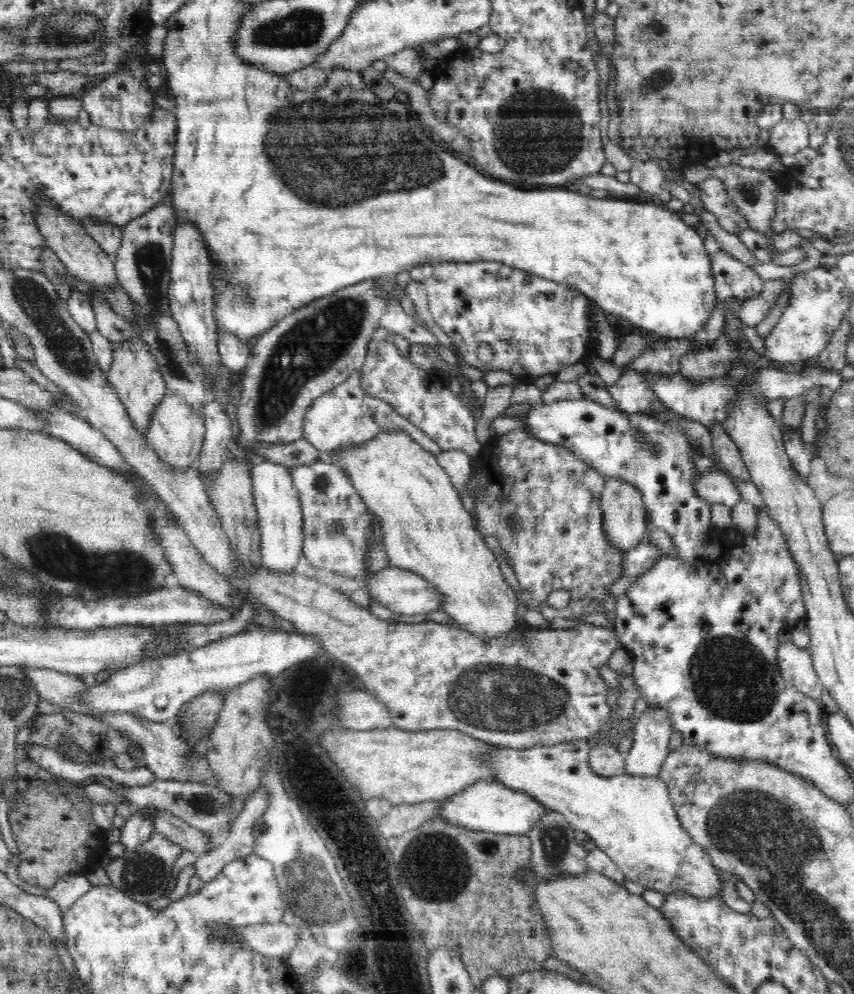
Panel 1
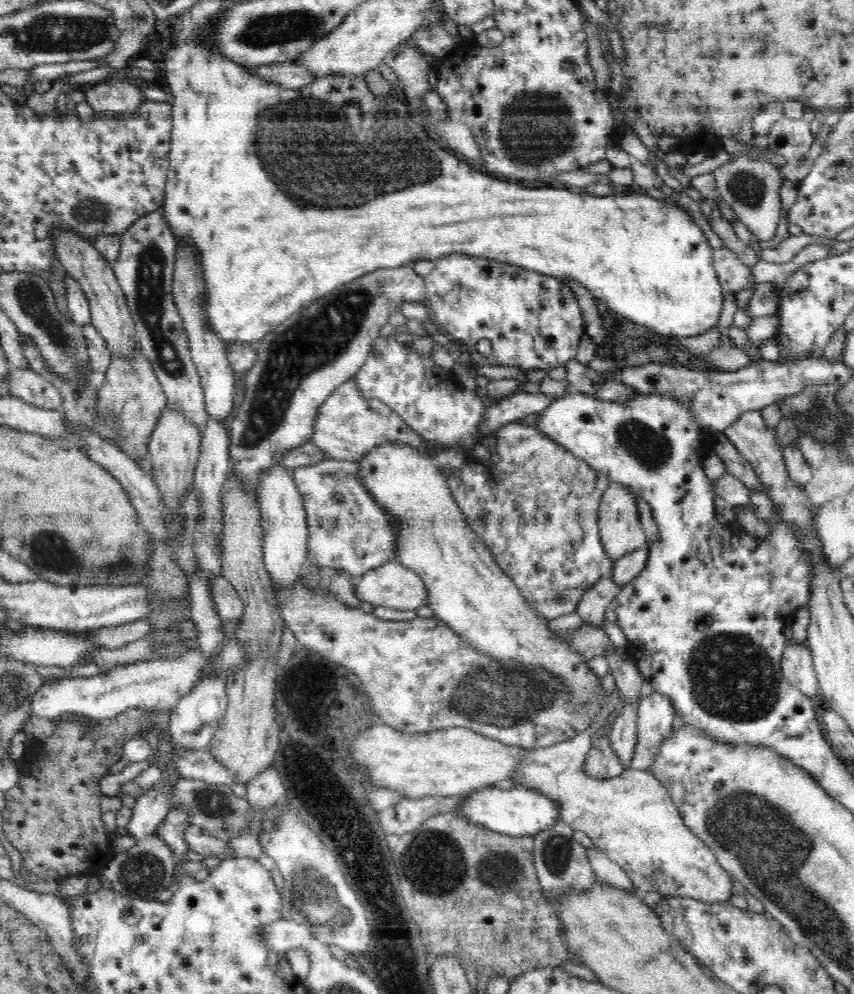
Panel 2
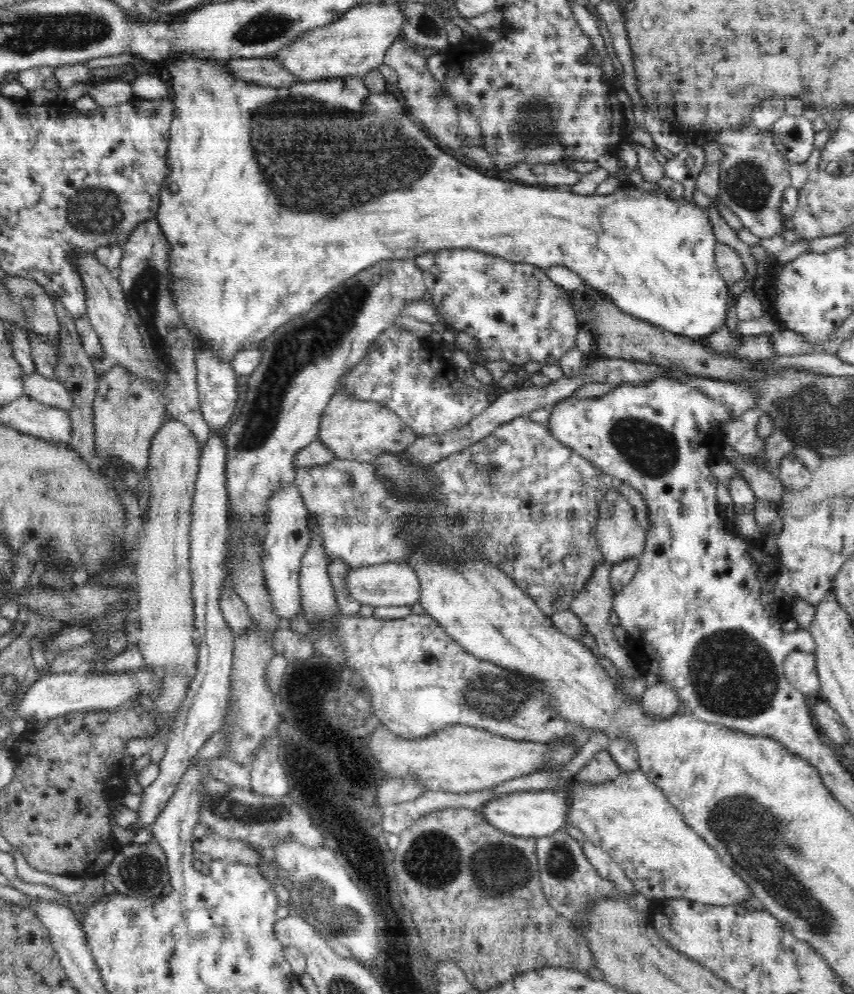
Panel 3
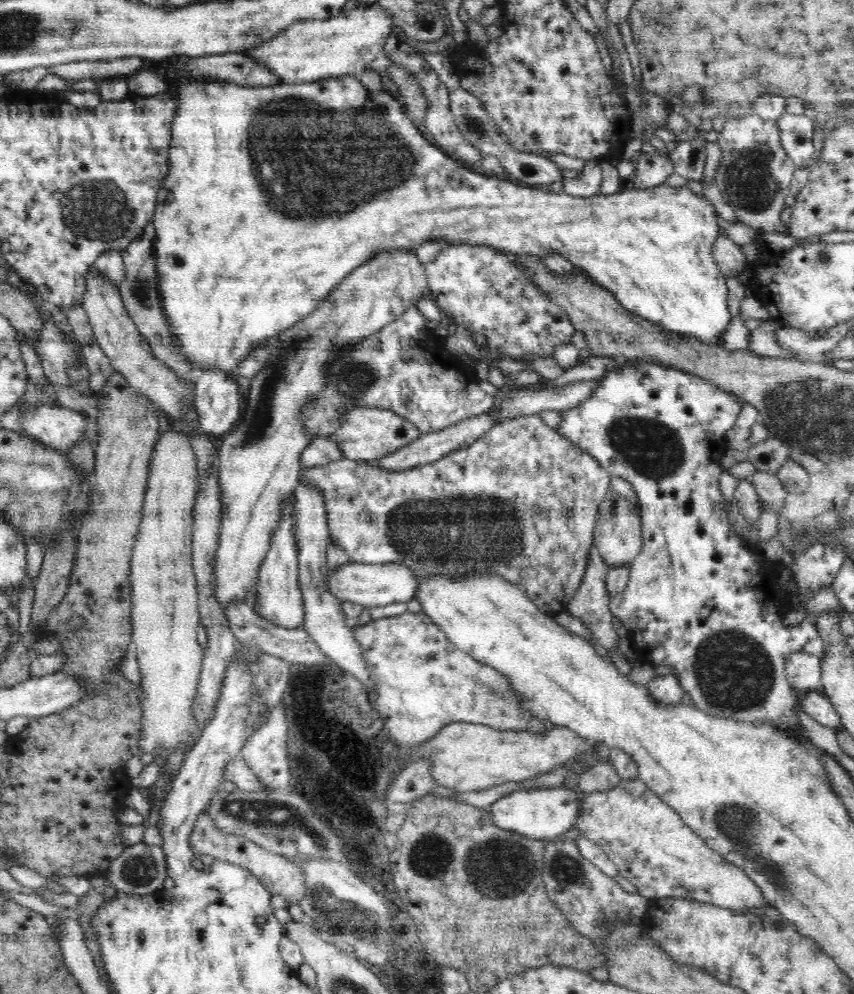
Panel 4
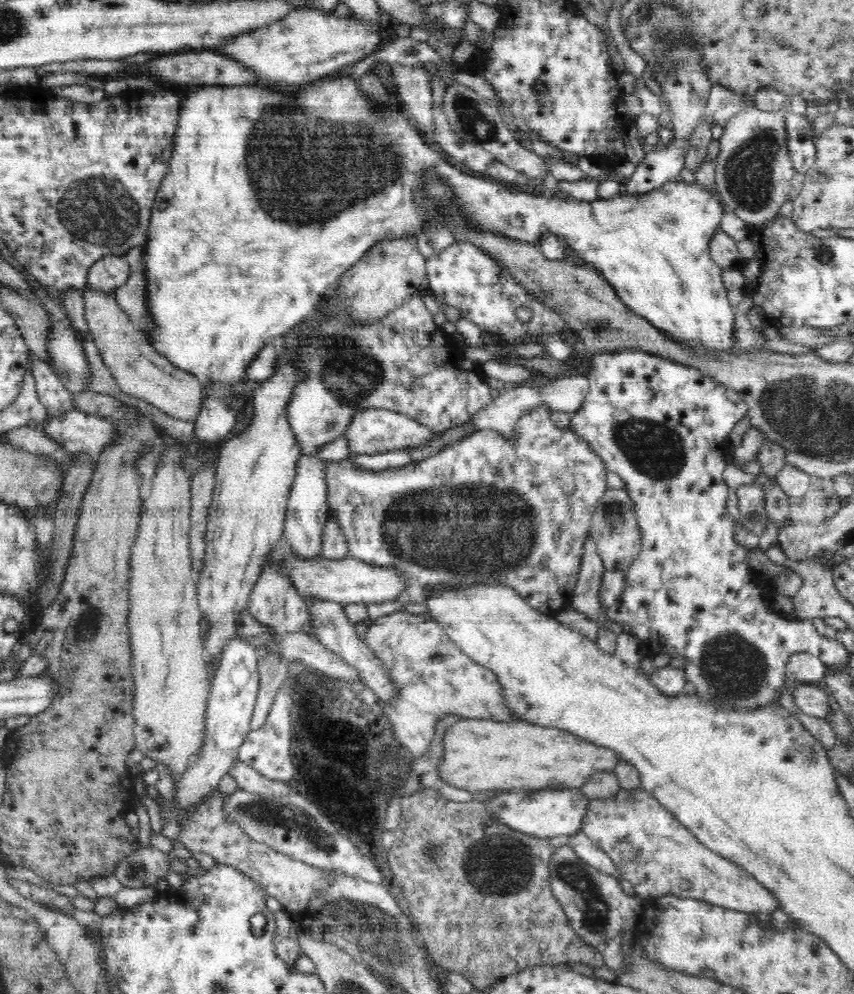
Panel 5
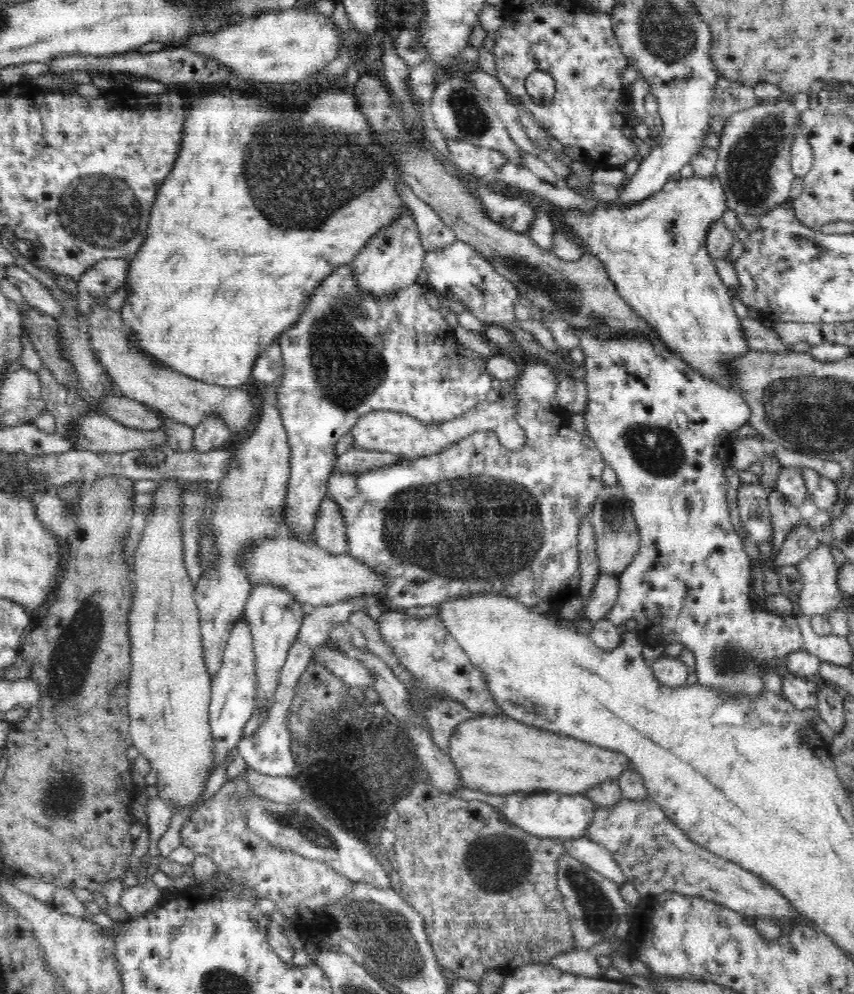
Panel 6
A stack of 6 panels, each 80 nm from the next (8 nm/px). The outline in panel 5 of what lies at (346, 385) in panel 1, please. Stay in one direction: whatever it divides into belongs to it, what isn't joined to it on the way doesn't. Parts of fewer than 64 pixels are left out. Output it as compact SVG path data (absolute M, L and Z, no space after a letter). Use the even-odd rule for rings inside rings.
M369 409L360 412L348 424L344 437L348 439L350 455L378 454L392 452L404 448L424 448L432 438L444 434L444 431L434 431L408 418L406 415L394 413L385 409Z

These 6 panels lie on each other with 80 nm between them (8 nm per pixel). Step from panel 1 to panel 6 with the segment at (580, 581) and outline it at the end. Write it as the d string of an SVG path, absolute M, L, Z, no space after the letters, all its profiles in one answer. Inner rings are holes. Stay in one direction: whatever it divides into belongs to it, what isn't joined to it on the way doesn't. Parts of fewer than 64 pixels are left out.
M541 361L541 362L526 362L526 364L524 364L524 369L523 369L523 370L522 370L522 371L521 371L521 373L520 373L520 374L519 374L519 375L518 375L518 376L517 376L517 380L516 380L516 384L514 384L514 386L511 386L511 387L510 387L510 389L509 389L509 390L508 390L508 392L506 392L506 393L505 393L505 395L504 395L504 396L502 396L502 395L500 395L500 399L501 399L501 398L502 398L502 397L505 397L505 396L507 396L507 398L513 398L513 400L515 400L515 402L518 402L518 406L516 406L516 413L515 413L515 417L514 417L514 420L515 420L515 421L516 421L516 422L517 422L517 423L518 423L518 424L519 424L519 425L520 425L520 428L522 428L522 430L523 430L523 431L524 431L524 432L525 432L525 435L526 435L526 443L524 443L524 446L521 446L521 448L520 448L520 450L508 450L508 449L507 449L507 447L505 447L505 446L504 446L504 445L503 445L503 444L502 444L502 443L501 443L501 442L500 442L500 439L499 439L499 436L498 436L498 435L497 435L497 434L496 434L496 433L495 433L495 432L494 432L494 431L487 431L487 430L483 430L483 431L478 431L478 432L475 432L475 433L472 433L472 434L470 434L470 436L467 436L467 437L466 437L466 438L463 438L463 439L462 439L462 440L459 440L459 441L458 441L458 442L456 442L456 443L454 443L454 444L452 444L452 445L450 445L450 446L448 446L448 448L446 448L446 450L442 450L442 452L440 452L440 454L432 454L432 456L428 456L428 457L422 457L422 458L418 458L418 459L414 459L414 460L413 460L413 461L411 461L411 462L410 462L410 463L408 463L408 462L400 462L400 463L396 463L396 464L395 464L395 465L388 465L388 466L387 466L387 467L382 467L382 468L380 468L380 469L375 469L375 470L372 470L372 471L366 471L366 472L365 472L365 473L360 473L360 474L344 474L344 473L343 473L343 472L337 472L337 470L335 470L335 468L334 468L334 469L333 469L333 470L332 470L332 473L331 473L331 475L330 475L330 478L329 478L329 479L328 479L328 484L327 484L327 485L328 485L328 495L330 495L330 497L332 497L332 499L334 499L334 501L336 501L336 503L338 503L338 505L340 505L340 509L342 509L342 515L344 515L344 522L345 522L345 525L346 525L346 534L347 534L347 543L348 543L348 546L349 546L349 552L348 552L348 554L350 554L350 555L352 555L352 556L353 556L353 557L354 557L354 558L356 558L356 559L358 559L358 560L359 560L359 561L360 561L360 562L362 562L362 563L364 563L364 564L365 564L365 565L366 565L366 566L369 566L369 567L370 567L370 568L371 568L371 569L372 569L372 570L374 570L374 571L376 571L376 572L377 572L377 573L378 573L378 574L383 574L383 576L385 576L385 578L386 578L386 580L385 580L385 596L384 596L384 597L383 597L383 598L382 598L382 601L383 601L383 604L384 604L384 605L385 605L385 606L386 606L386 609L387 609L387 611L388 611L388 610L394 610L394 611L401 611L401 612L403 612L403 611L406 611L406 610L410 610L410 609L411 609L411 608L416 608L416 609L418 609L418 608L423 608L423 607L425 607L425 606L432 606L432 607L438 607L438 606L440 606L440 602L444 602L444 600L448 600L448 598L468 598L468 597L470 597L470 596L473 596L473 595L474 595L474 594L478 594L478 593L480 593L480 592L481 592L481 593L482 593L482 594L488 594L488 592L500 592L500 593L503 593L503 594L506 594L506 595L507 595L507 596L509 596L509 597L510 597L510 598L515 598L515 599L516 599L516 600L517 600L517 601L518 601L518 602L519 602L519 603L520 603L520 604L522 604L522 605L524 605L524 606L526 606L526 607L528 607L528 609L530 609L530 611L536 611L536 612L538 612L538 613L539 613L539 614L542 614L542 615L545 615L545 614L548 614L548 613L549 613L549 612L551 612L551 611L555 611L555 612L559 612L559 611L560 611L560 610L561 610L561 609L562 609L562 608L563 608L563 606L564 606L564 604L566 604L566 602L568 602L568 600L572 600L572 598L574 598L574 596L577 596L577 593L578 593L578 590L579 590L579 584L580 584L580 580L581 580L581 576L580 576L580 574L581 574L581 572L580 572L580 563L579 563L579 550L578 550L578 547L577 547L577 546L578 546L578 543L579 543L579 540L578 540L578 539L577 539L577 536L578 536L578 535L579 535L579 524L580 524L580 523L581 523L581 520L582 520L582 519L583 519L583 516L584 516L584 515L588 515L588 516L589 516L589 514L590 514L590 513L591 513L591 512L592 512L592 509L593 509L593 502L594 502L594 501L595 501L595 500L596 500L596 497L597 497L597 496L598 496L598 493L599 493L599 492L600 492L600 491L601 491L601 490L602 490L602 487L604 487L604 486L605 486L605 484L604 484L604 481L602 481L602 477L601 477L601 476L602 476L602 470L603 470L603 468L604 468L604 465L605 465L605 462L604 462L604 457L603 457L603 456L602 456L602 453L601 453L601 452L600 452L600 450L598 450L598 449L597 449L597 448L596 448L596 443L594 443L594 441L592 441L592 439L591 439L591 438L590 438L590 437L589 437L589 436L588 436L588 434L585 434L585 433L580 433L580 432L577 432L577 431L574 431L574 430L573 430L573 429L572 429L572 428L571 428L571 427L570 427L570 424L569 424L569 423L568 423L568 422L569 422L569 416L571 416L571 415L572 415L572 414L569 414L569 415L567 415L567 413L566 413L566 411L565 411L565 410L563 410L563 408L561 408L561 405L560 405L560 404L559 404L559 402L558 402L558 399L556 399L556 388L558 388L558 382L559 382L559 381L558 381L558 377L557 377L557 375L554 375L554 373L552 373L552 366L551 366L551 365L548 365L548 364L545 364L545 363L544 363L544 362L543 362L543 363L542 363L542 361Z

